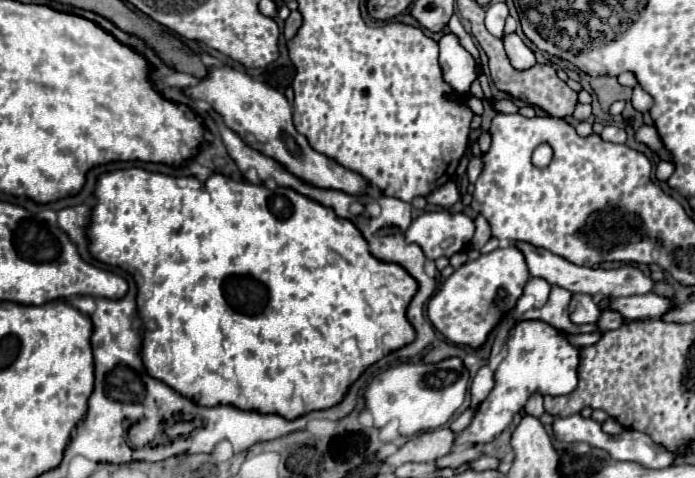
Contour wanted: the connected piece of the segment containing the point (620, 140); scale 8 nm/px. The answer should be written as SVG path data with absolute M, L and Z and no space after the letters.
M606 126L600 136L606 142L612 142L614 144L624 144L626 142L626 132L622 128L616 128L616 126Z

